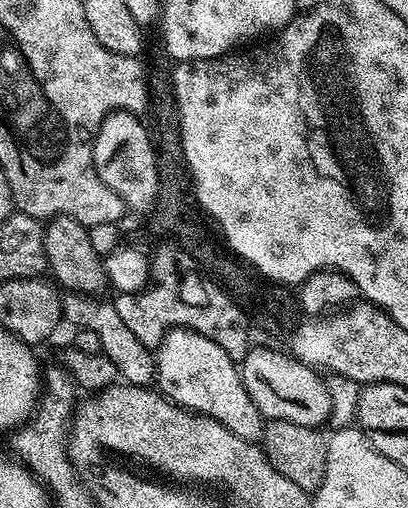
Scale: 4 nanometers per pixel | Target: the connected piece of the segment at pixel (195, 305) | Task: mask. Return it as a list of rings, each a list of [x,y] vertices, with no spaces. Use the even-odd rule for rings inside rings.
[[[154,248],[149,262],[150,285],[140,292],[117,293],[112,300],[116,314],[120,314],[120,322],[124,322],[124,326],[128,326],[128,330],[132,330],[132,334],[136,334],[146,348],[157,349],[172,328],[190,328],[196,334],[216,342],[216,346],[220,346],[220,350],[224,350],[224,354],[235,362],[241,362],[250,353],[251,321],[238,301],[221,284],[210,288],[214,280],[201,272],[197,276],[186,276],[186,280],[182,280],[182,288],[174,293],[174,260],[170,260],[170,252],[160,252]]]

